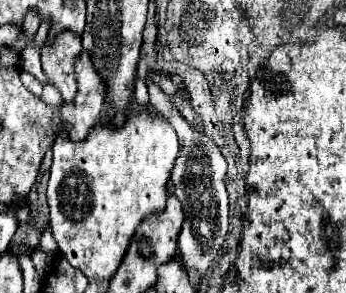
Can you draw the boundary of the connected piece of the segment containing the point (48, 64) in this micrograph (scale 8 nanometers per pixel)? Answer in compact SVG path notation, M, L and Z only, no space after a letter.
M63 31L55 43L45 43L41 49L43 71L53 87L57 87L67 103L75 99L77 79L75 79L75 61L83 53L81 37L69 31Z

